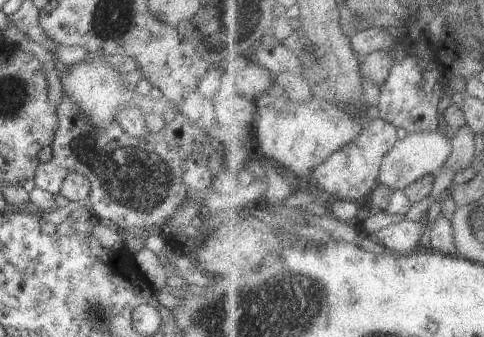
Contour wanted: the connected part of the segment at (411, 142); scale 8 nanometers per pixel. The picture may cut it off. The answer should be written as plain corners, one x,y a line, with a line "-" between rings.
436,131
408,133
404,139
398,139
398,144
390,150
390,154
382,162
382,172
379,182
390,189
405,191
410,185
418,182
421,178
438,173
452,156
454,147
452,140
445,138

